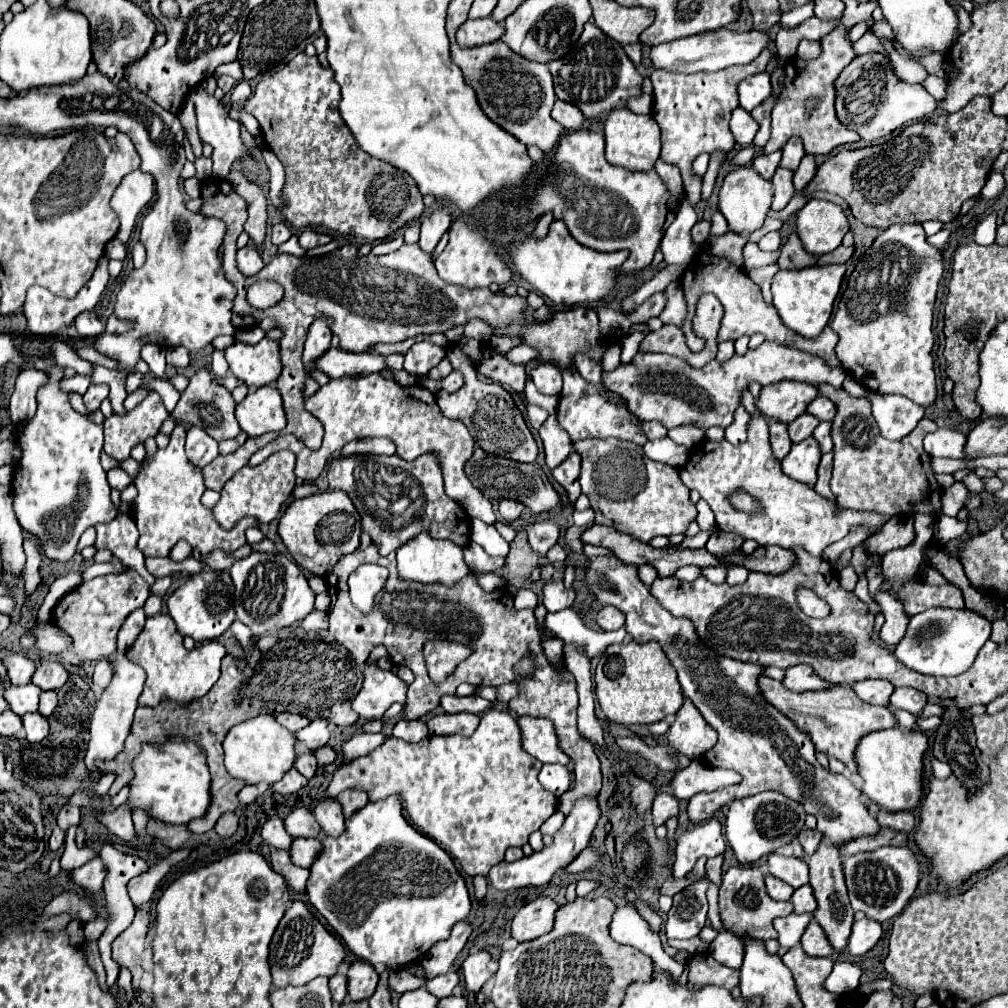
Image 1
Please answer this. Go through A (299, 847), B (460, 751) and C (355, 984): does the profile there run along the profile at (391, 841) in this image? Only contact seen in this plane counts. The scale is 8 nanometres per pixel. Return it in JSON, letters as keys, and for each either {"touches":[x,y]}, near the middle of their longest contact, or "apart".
{"A":{"touches":[319,854]},"B":{"touches":[412,824]},"C":{"touches":[369,962]}}

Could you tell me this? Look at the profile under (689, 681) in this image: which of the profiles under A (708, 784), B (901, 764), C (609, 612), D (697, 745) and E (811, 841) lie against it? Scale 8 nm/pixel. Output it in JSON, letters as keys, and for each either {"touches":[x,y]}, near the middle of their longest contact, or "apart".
{"A":{"touches":[722,768]},"B":{"touches":[864,795]},"C":{"touches":[619,609]},"D":{"touches":[705,721]},"E":{"touches":[820,832]}}

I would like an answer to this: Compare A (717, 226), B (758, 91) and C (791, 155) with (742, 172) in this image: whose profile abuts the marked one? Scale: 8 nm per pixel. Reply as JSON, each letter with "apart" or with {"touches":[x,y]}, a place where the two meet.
{"A":{"touches":[724,217]},"B":"apart","C":"apart"}

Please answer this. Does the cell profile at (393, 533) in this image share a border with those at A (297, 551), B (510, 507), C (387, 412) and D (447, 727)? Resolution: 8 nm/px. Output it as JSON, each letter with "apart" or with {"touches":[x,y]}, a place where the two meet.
{"A":{"touches":[352,502]},"B":"apart","C":{"touches":[442,476]},"D":"apart"}

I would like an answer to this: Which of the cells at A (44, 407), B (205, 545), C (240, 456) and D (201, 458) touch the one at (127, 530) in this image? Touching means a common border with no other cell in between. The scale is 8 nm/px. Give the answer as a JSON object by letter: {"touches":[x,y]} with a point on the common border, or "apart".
{"A":{"touches":[106,521]},"B":{"touches":[138,535]},"C":"apart","D":"apart"}

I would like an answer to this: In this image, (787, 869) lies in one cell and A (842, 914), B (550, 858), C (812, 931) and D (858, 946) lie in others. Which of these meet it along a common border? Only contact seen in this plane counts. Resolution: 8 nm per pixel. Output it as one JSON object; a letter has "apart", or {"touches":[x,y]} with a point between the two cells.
{"A":{"touches":[808,873]},"B":"apart","C":"apart","D":"apart"}

